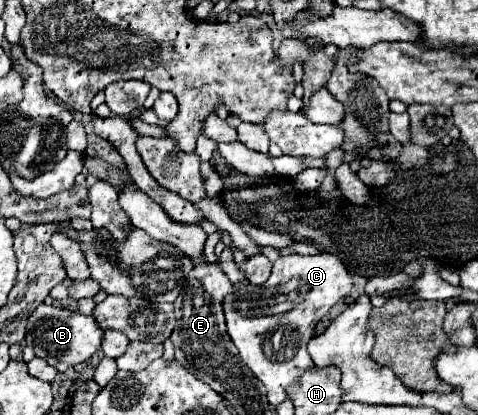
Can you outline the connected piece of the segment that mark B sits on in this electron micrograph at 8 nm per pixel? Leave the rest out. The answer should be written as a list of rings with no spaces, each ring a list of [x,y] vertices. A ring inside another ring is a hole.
[[[41,304],[27,318],[25,342],[35,350],[35,356],[43,358],[49,366],[57,368],[59,372],[65,372],[67,368],[89,360],[101,346],[101,340],[103,334],[101,328],[97,328],[93,316],[83,316],[65,308],[57,310],[49,304]]]

